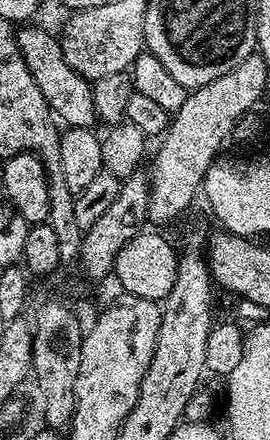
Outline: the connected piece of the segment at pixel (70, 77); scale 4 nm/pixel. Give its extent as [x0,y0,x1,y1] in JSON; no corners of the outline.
[17,25,96,128]

